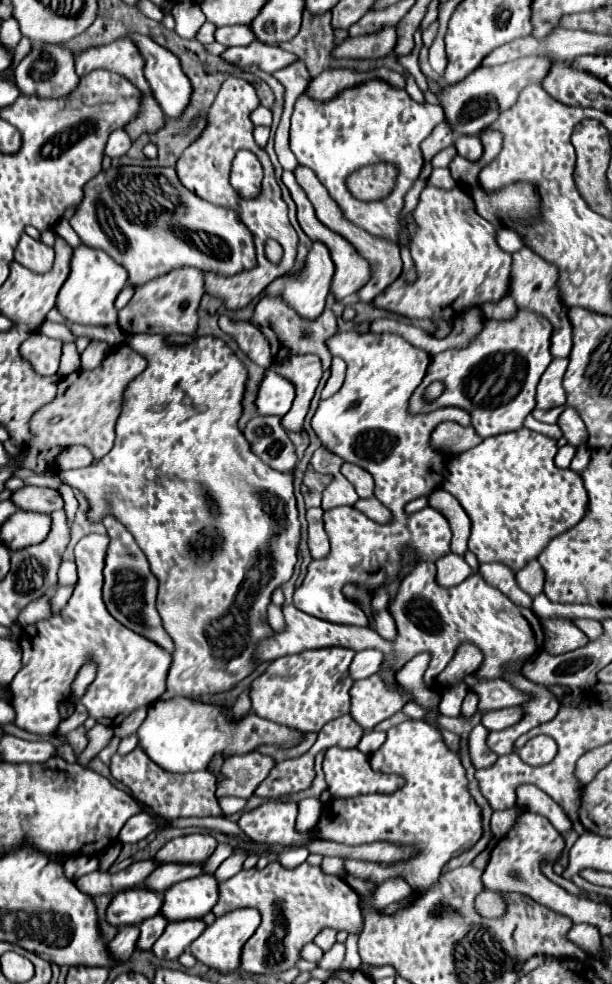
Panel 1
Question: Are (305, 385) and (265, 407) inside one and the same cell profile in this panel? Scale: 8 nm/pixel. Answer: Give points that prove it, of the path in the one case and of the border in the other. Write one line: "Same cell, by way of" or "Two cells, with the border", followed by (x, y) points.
Two cells, with the border (270, 368), (270, 371), (285, 377), (295, 387), (295, 399), (292, 408), (281, 418)

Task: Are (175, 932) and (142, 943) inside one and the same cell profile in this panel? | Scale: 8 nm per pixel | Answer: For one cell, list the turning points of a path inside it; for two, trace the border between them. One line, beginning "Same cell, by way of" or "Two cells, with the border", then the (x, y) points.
Two cells, with the border (152, 950), (154, 943), (162, 936), (162, 933), (164, 933), (164, 931), (166, 930), (168, 922)

